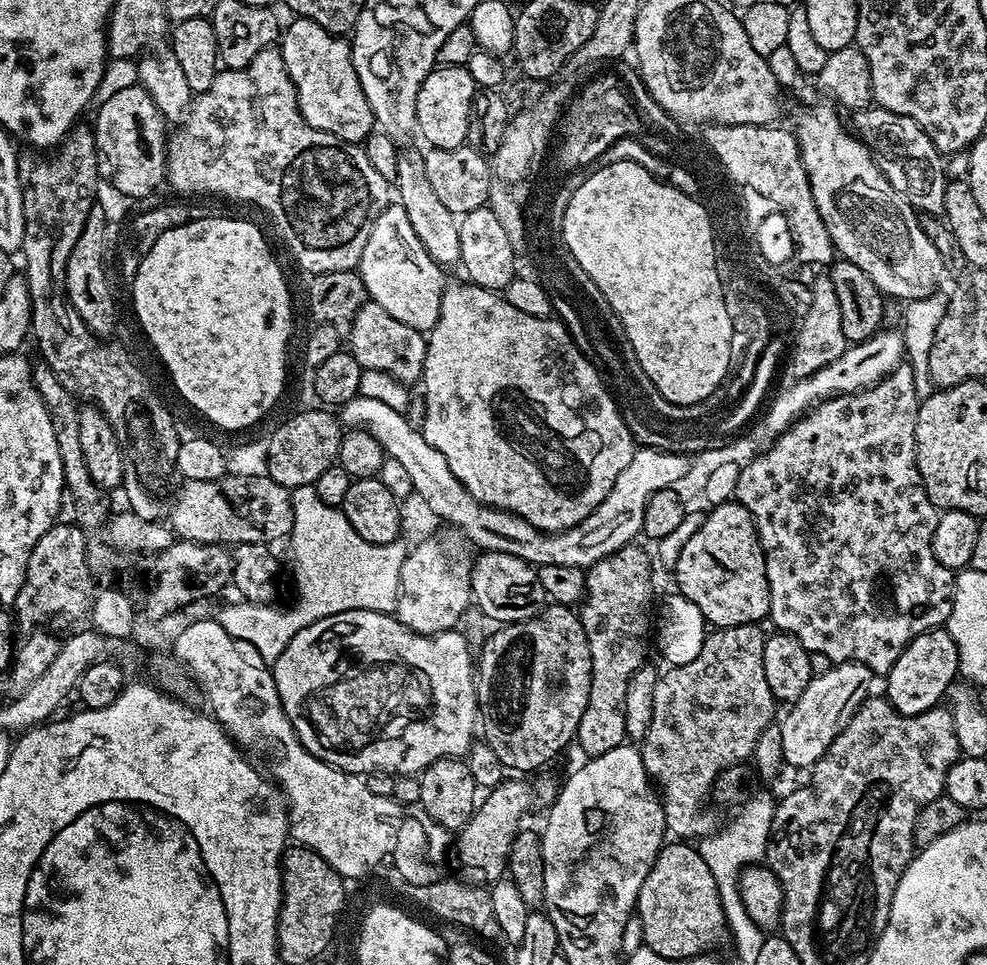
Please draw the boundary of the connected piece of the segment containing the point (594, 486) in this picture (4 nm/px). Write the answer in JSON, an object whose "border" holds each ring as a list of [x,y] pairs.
{"border":[[[471,282],[463,283],[464,284],[449,283],[447,287],[445,287],[444,293],[442,294],[442,306],[438,314],[438,322],[434,322],[432,331],[427,333],[426,336],[428,349],[426,350],[426,358],[424,359],[424,375],[422,377],[422,385],[424,384],[424,397],[422,397],[422,403],[424,405],[422,431],[426,442],[430,442],[430,446],[434,446],[434,450],[438,450],[438,454],[442,454],[442,458],[446,458],[446,466],[450,466],[454,478],[458,478],[458,482],[462,482],[462,486],[466,486],[466,490],[470,490],[470,494],[474,494],[474,498],[479,504],[487,504],[489,508],[501,508],[503,512],[513,512],[514,515],[522,517],[526,522],[530,522],[535,528],[541,528],[544,532],[564,532],[567,528],[578,526],[578,522],[582,522],[582,518],[589,516],[589,514],[608,497],[610,490],[614,486],[614,478],[618,478],[618,474],[622,474],[622,470],[626,470],[627,464],[630,463],[630,458],[634,451],[634,441],[630,430],[626,426],[621,409],[618,407],[617,401],[614,399],[612,393],[608,391],[600,373],[596,371],[591,360],[580,353],[580,347],[573,342],[571,334],[568,333],[568,327],[566,327],[561,320],[553,318],[552,316],[525,314],[522,310],[510,306],[510,302],[504,299],[503,295],[491,292],[485,288],[480,288],[478,285]]]}

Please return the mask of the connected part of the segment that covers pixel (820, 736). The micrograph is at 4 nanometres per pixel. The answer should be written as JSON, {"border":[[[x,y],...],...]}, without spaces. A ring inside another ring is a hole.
{"border":[[[851,662],[833,663],[830,670],[821,676],[813,676],[812,681],[802,690],[802,698],[787,709],[784,720],[779,721],[782,730],[782,754],[789,769],[812,767],[819,762],[822,754],[842,734],[844,727],[854,718],[854,714],[865,703],[872,688],[874,673],[865,664]]]}

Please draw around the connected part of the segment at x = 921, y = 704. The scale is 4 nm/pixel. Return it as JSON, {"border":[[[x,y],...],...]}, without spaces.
{"border":[[[947,627],[931,628],[918,634],[918,638],[911,640],[906,650],[898,654],[898,662],[894,662],[892,669],[886,673],[886,680],[888,680],[886,698],[891,702],[892,708],[901,712],[903,716],[922,714],[926,710],[937,707],[947,697],[951,685],[957,683],[959,671],[958,646],[954,646],[954,638],[950,638]]]}

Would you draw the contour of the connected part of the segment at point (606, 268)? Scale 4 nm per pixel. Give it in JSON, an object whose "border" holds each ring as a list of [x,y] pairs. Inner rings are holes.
{"border":[[[618,161],[604,167],[597,167],[592,171],[587,173],[588,177],[584,176],[579,181],[565,210],[564,241],[570,250],[572,259],[578,262],[578,266],[582,266],[582,270],[586,270],[597,293],[601,297],[604,295],[605,302],[612,307],[612,312],[616,315],[613,317],[624,328],[624,339],[634,350],[638,362],[642,362],[642,370],[646,370],[646,378],[650,378],[650,382],[654,382],[658,394],[662,394],[662,398],[675,404],[700,403],[708,396],[718,392],[721,385],[729,379],[730,369],[734,364],[733,318],[727,310],[724,288],[720,284],[716,272],[708,272],[708,232],[700,230],[700,208],[692,208],[693,199],[686,198],[682,194],[682,190],[670,186],[667,179],[650,174],[650,170],[638,166],[638,162]]]}

